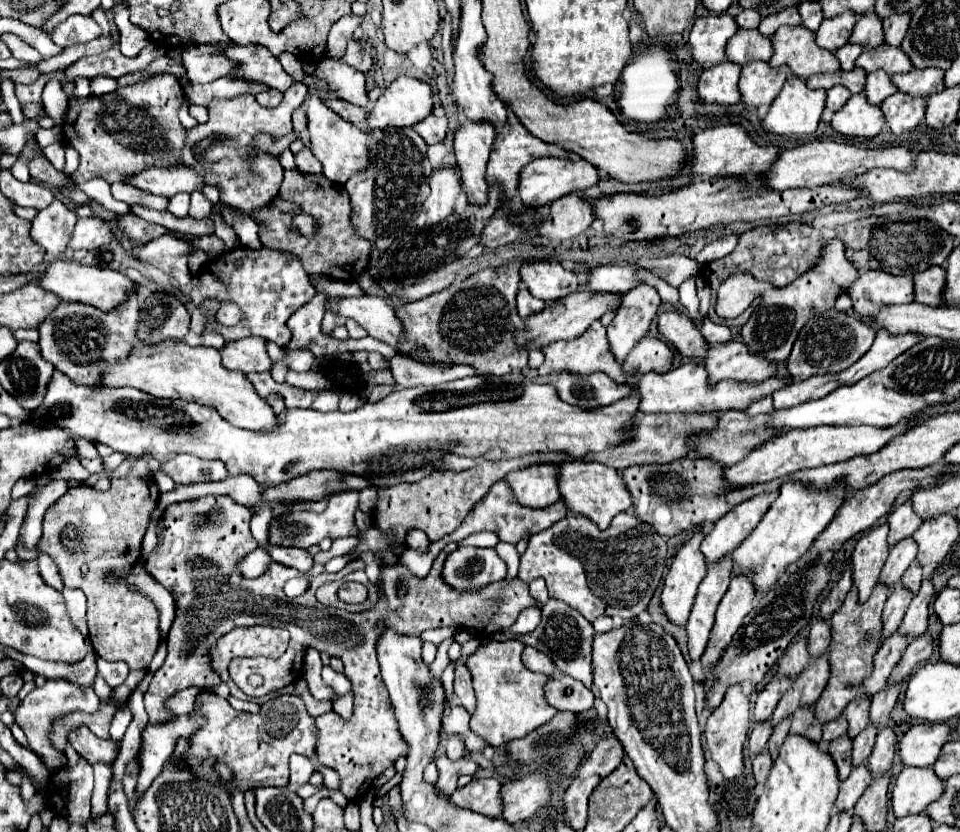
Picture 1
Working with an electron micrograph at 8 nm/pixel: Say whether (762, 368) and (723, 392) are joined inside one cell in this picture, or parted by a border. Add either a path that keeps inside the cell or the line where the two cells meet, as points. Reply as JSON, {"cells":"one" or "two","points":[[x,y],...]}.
{"cells":"two","points":[[702,362],[708,372],[709,388],[714,388],[718,383],[725,380],[737,381],[743,384],[756,384],[775,376]]}

